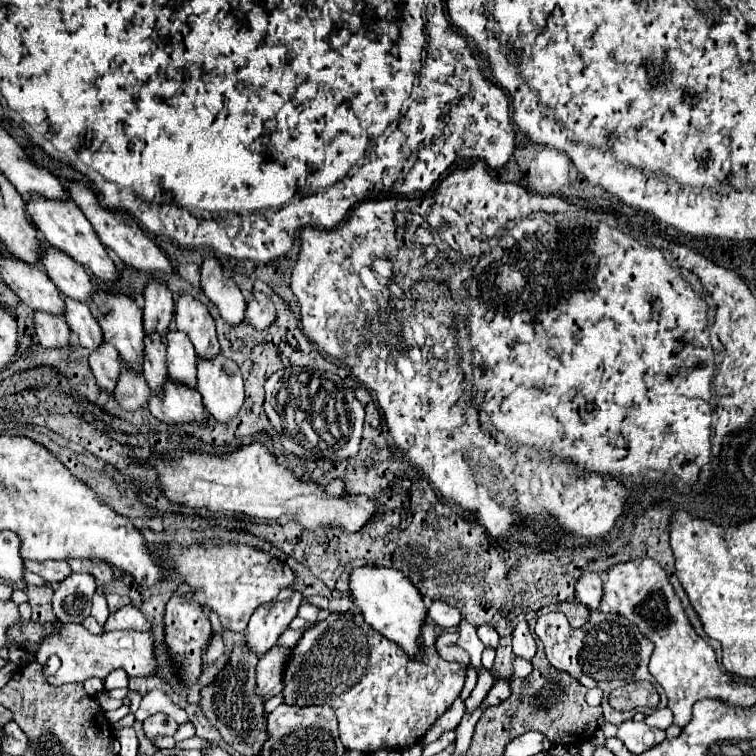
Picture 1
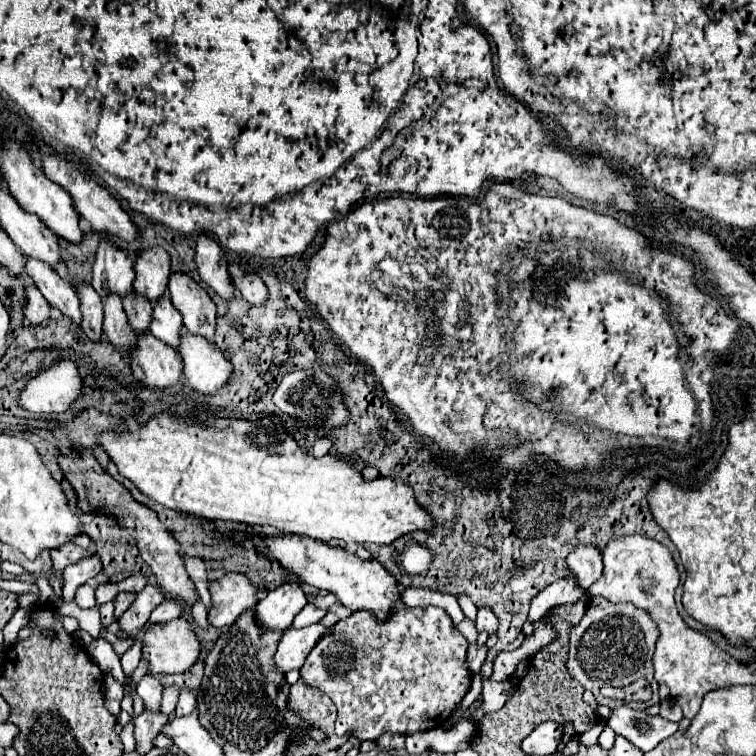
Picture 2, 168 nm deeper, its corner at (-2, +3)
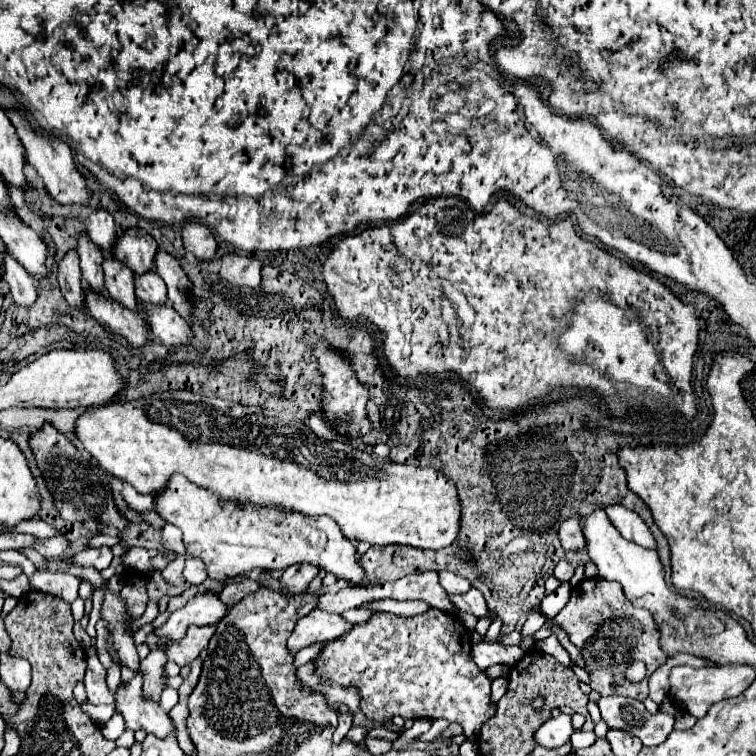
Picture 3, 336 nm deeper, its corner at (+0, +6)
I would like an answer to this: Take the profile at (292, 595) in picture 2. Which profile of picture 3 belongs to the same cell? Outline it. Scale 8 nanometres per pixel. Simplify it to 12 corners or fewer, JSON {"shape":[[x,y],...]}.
{"shape":[[309,562],[293,564],[281,582],[289,594],[301,594],[319,574]]}

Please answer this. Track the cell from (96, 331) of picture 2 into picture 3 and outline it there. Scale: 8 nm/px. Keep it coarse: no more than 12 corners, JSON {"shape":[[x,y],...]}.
{"shape":[[77,250],[57,264],[57,282],[71,308],[83,308]]}

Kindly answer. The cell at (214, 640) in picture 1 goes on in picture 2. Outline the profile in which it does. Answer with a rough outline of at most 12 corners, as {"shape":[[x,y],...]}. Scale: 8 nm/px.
{"shape":[[201,601],[191,607],[191,615],[201,629],[209,629],[207,611]]}

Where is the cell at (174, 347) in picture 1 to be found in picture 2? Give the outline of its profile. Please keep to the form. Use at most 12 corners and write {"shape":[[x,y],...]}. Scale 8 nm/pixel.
{"shape":[[167,295],[153,307],[151,333],[175,351],[185,333]]}

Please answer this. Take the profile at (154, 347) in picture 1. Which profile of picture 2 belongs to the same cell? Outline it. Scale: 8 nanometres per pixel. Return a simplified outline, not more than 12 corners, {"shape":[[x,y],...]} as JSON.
{"shape":[[127,297],[123,307],[129,325],[147,333],[153,305],[145,297]]}

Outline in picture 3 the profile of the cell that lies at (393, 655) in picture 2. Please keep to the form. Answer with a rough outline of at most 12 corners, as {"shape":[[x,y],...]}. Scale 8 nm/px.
{"shape":[[377,612],[317,674],[369,720],[445,718],[477,738],[491,678],[459,616]]}

